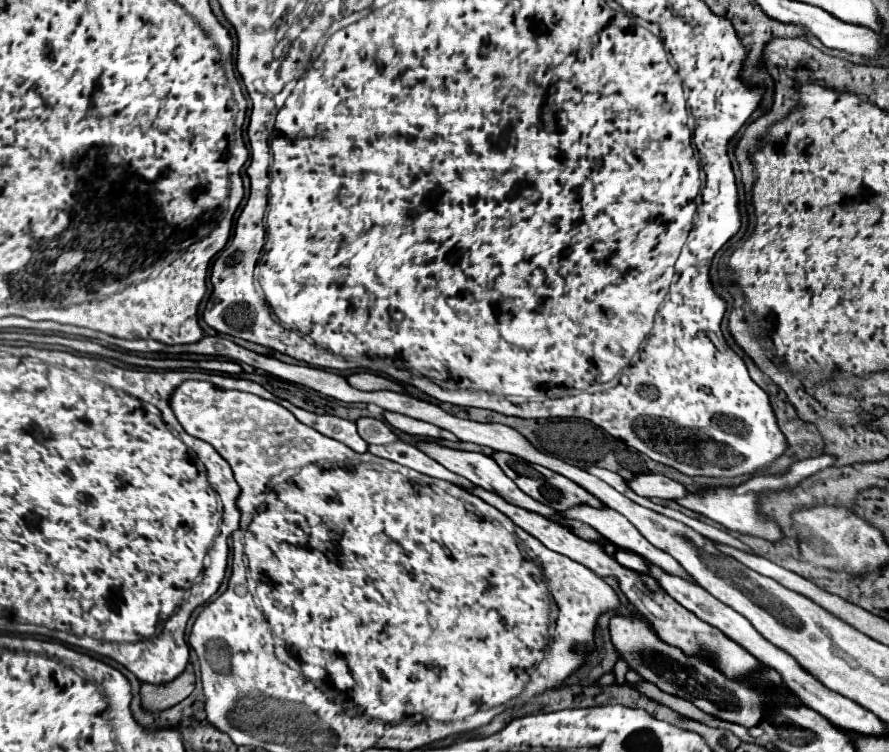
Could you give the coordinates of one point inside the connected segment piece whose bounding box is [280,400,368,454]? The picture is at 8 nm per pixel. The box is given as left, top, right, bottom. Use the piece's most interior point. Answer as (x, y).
(344, 431)

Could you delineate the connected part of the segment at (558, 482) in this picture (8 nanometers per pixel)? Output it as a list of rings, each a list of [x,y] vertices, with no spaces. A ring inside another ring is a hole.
[[[496,452],[494,460],[504,470],[504,474],[514,480],[514,484],[522,492],[530,494],[534,500],[538,500],[538,502],[542,502],[546,506],[552,506],[558,512],[564,512],[564,510],[568,510],[572,506],[580,506],[580,504],[586,504],[586,506],[592,506],[592,508],[606,508],[606,504],[602,504],[600,498],[594,498],[594,494],[590,494],[588,490],[582,490],[582,486],[578,486],[576,482],[572,482],[570,478],[566,478],[566,476],[562,476],[558,472],[552,472],[552,470],[548,470],[544,466],[538,466],[538,464],[524,462],[522,458],[506,454],[506,452]]]

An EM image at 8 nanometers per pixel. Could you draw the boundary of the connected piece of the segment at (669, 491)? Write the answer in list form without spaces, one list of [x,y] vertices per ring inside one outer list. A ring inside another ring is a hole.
[[[638,474],[632,480],[626,480],[628,488],[632,488],[638,496],[644,498],[666,498],[676,500],[686,494],[686,488],[668,476],[662,474]]]

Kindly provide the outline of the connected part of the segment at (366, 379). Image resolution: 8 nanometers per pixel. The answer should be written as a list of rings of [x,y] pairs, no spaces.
[[[354,372],[346,378],[350,382],[350,386],[358,388],[358,390],[396,390],[396,392],[402,392],[402,386],[384,378],[384,376],[378,376],[378,374],[372,374],[372,372]]]

